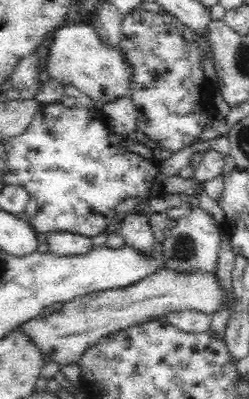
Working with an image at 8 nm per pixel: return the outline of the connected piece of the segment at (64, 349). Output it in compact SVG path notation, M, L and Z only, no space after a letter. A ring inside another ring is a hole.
M159 268L155 273L121 289L83 294L49 315L41 314L21 325L49 361L77 364L83 353L103 337L132 326L153 324L166 313L197 310L209 315L222 304L222 293L213 273L175 273Z

